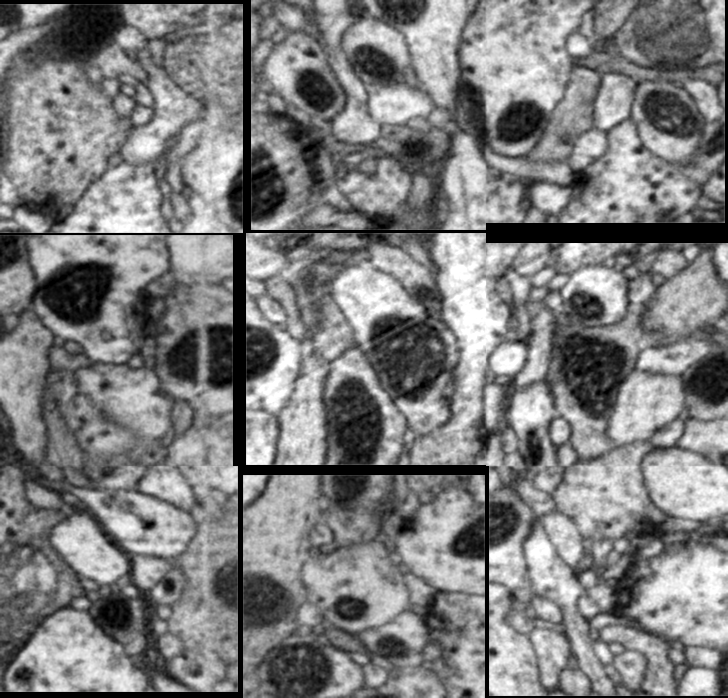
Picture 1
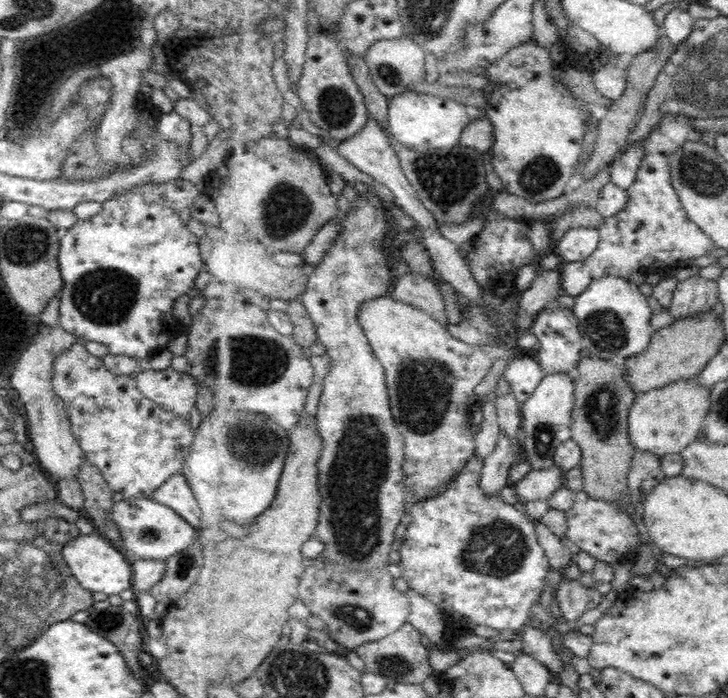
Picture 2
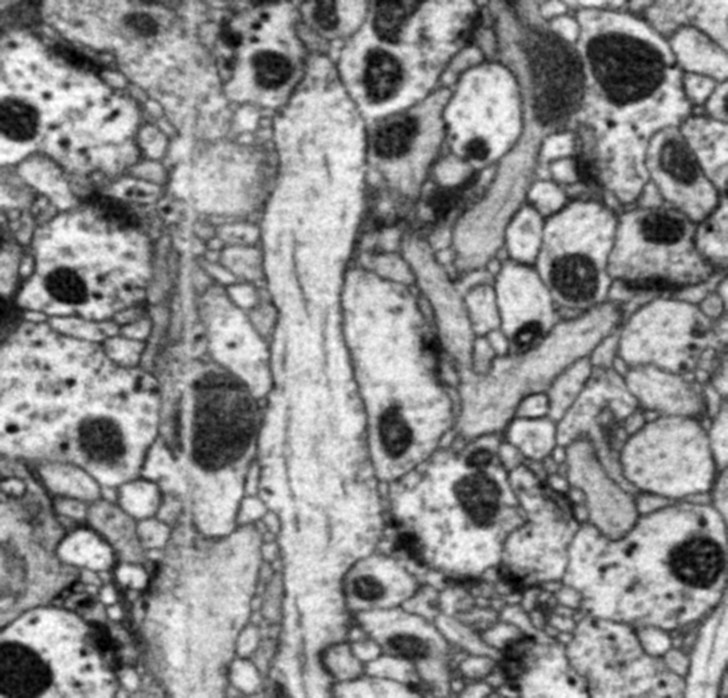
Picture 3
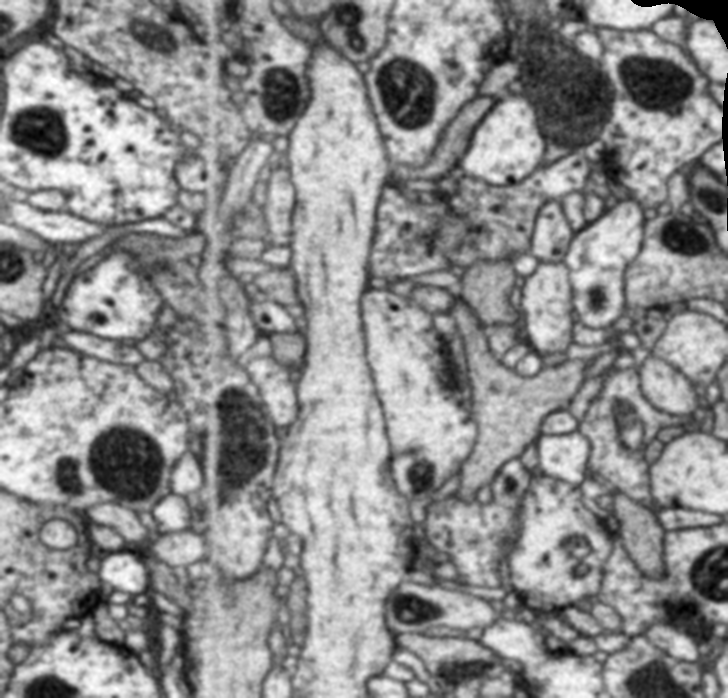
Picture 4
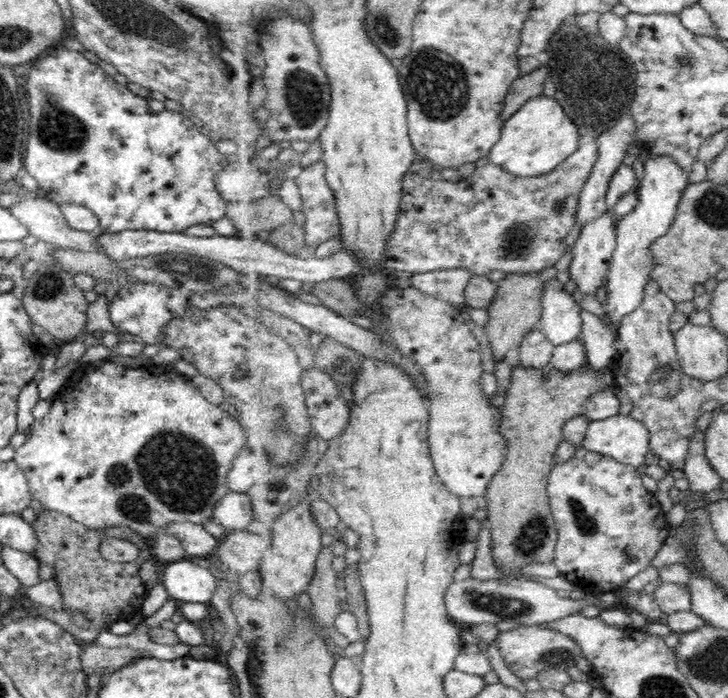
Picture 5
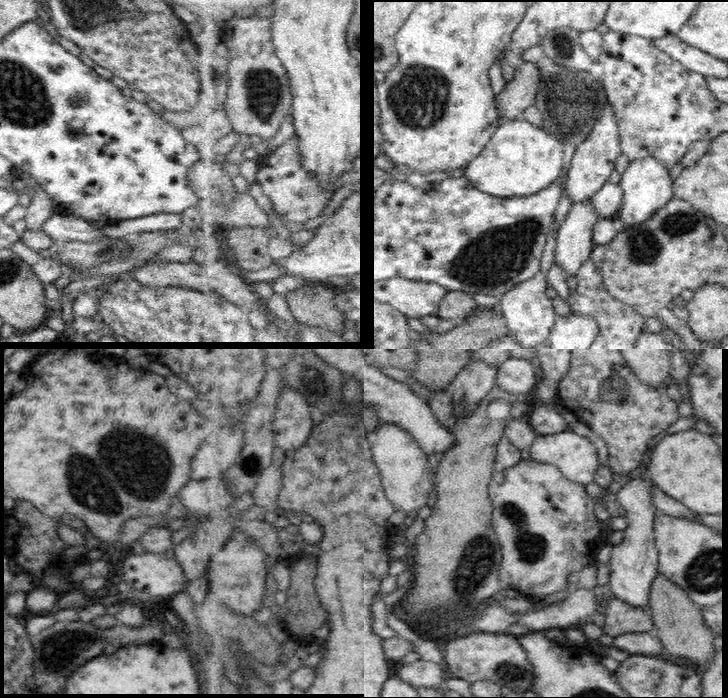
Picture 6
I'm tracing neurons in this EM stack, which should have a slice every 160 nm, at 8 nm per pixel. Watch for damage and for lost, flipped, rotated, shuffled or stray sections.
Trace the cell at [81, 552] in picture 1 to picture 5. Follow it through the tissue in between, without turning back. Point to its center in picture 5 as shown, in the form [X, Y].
[185, 582]

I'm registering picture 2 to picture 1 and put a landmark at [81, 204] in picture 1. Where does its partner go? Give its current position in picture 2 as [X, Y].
[103, 200]

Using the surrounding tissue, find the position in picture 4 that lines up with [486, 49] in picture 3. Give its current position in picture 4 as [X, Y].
[508, 67]

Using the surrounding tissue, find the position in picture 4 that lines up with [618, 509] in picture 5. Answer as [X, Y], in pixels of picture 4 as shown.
[567, 526]

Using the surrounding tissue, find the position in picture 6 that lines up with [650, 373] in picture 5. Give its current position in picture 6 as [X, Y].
[599, 390]

